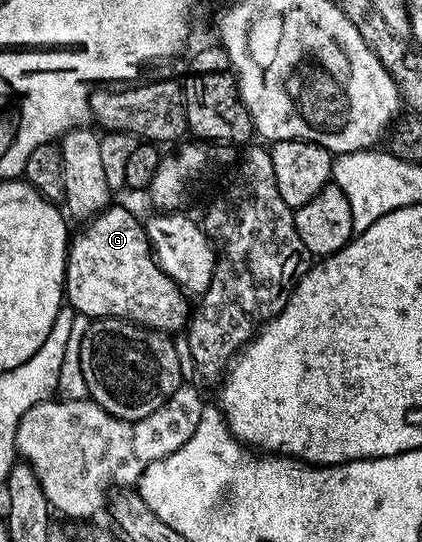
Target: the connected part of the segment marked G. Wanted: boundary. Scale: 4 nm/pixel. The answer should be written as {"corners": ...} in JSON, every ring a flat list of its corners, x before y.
{"corners":[[110,204,96,218,92,219,90,226,93,226,90,230,81,230,78,234,76,231,72,235,69,244,69,257,65,260,65,298,68,305,72,306,76,313,85,314,91,320,98,318,128,318,130,322,147,326,150,330,160,330,162,332,174,332,173,330,184,331,191,317,191,302,190,306,188,302,190,299,187,297,186,291,177,285,177,281,166,270,162,270,161,265,153,257,153,247,149,245,149,237,145,231,145,222,142,219,137,219,127,207]]}

